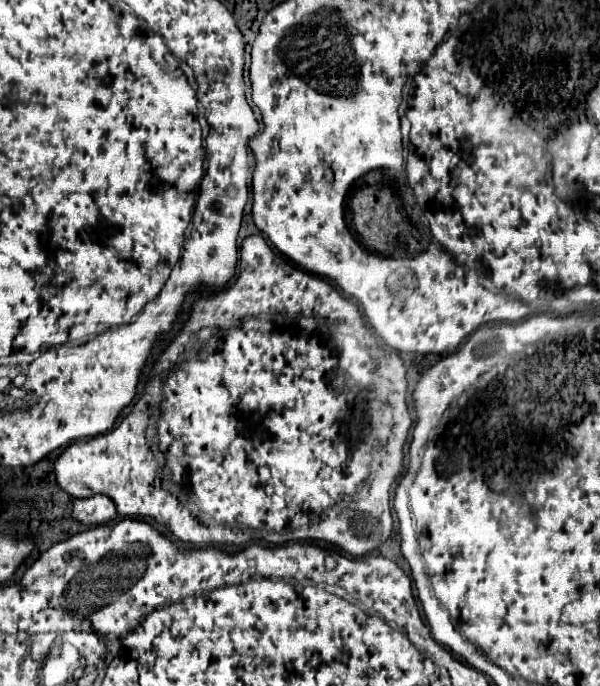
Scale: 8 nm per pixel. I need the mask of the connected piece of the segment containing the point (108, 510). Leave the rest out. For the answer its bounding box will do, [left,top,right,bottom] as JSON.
[72,497,116,527]

